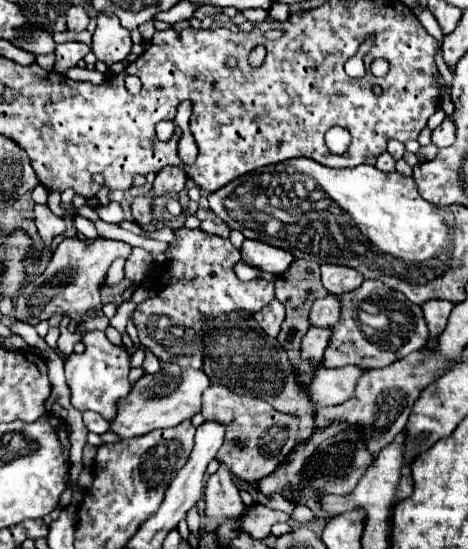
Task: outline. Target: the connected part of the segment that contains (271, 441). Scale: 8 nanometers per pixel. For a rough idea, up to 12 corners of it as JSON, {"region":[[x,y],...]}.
{"region":[[220,385],[204,421],[224,425],[216,459],[248,483],[288,457],[300,423]]}

